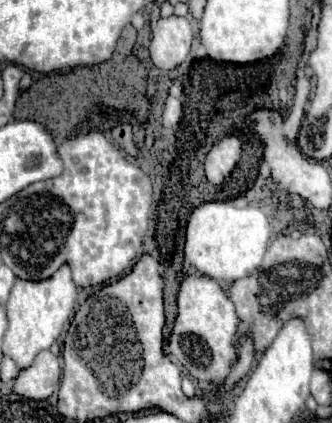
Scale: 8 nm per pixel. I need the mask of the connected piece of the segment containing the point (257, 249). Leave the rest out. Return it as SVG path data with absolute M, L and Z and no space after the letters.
M206 202L194 208L188 220L184 258L196 270L218 282L234 282L258 270L270 238L272 224L260 208L236 208L232 202Z

